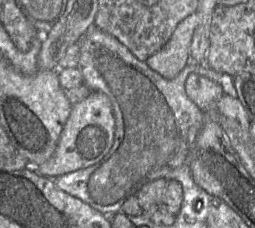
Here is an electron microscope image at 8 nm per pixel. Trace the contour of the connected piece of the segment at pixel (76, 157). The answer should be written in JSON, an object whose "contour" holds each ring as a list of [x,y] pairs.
{"contour":[[[91,91],[81,102],[72,105],[71,113],[64,125],[53,155],[36,171],[49,178],[86,168],[101,161],[114,142],[115,118],[109,97],[99,91]]]}

